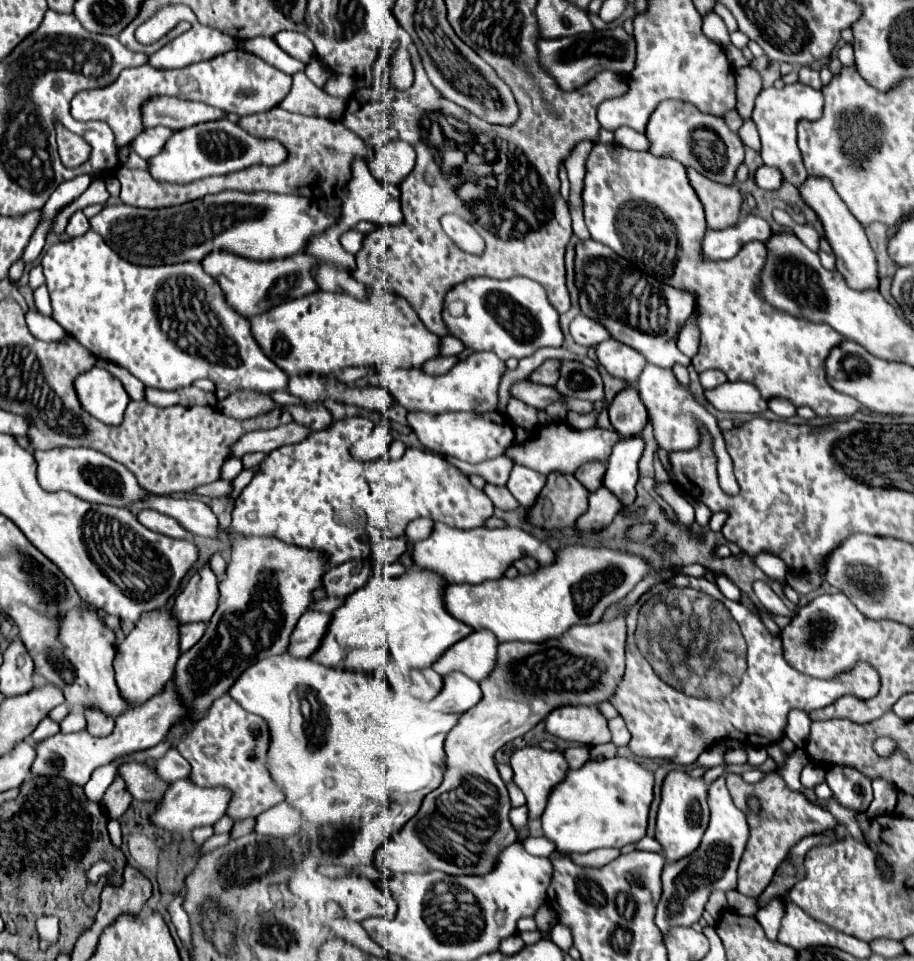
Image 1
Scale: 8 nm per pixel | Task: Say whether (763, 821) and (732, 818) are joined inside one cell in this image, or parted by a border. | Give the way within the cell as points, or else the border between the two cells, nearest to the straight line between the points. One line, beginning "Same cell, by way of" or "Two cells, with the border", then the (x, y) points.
Two cells, with the border (725, 777), (729, 795), (732, 797), (736, 808), (745, 812), (745, 819), (748, 821), (749, 828), (749, 838), (738, 864), (736, 890)

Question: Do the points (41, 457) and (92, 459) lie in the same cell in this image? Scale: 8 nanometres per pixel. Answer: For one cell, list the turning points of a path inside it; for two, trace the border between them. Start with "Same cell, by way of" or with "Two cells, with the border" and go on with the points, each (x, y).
Same cell, by way of (92, 456)

